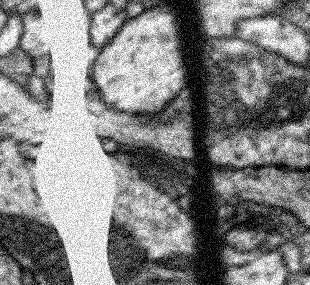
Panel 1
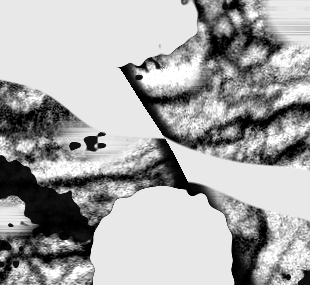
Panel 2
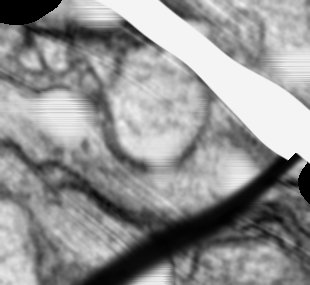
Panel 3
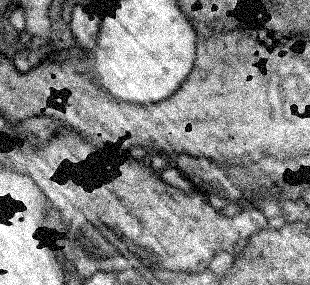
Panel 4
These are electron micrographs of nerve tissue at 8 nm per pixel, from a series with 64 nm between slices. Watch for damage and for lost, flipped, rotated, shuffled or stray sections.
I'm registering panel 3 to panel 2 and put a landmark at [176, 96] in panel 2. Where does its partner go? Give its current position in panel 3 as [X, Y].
[131, 158]

